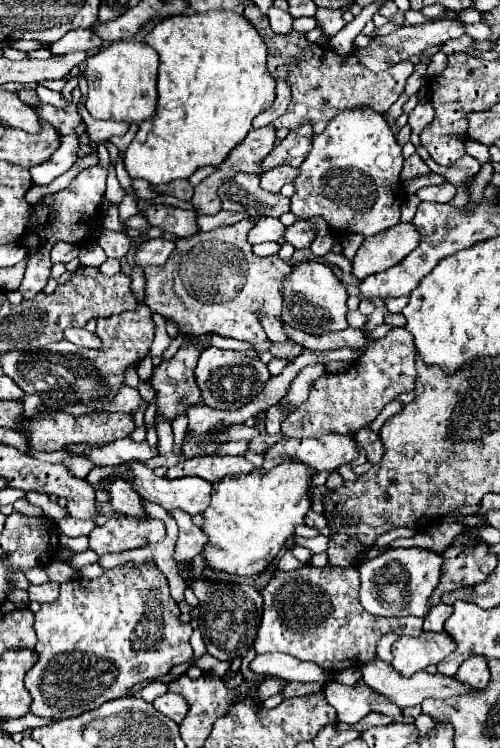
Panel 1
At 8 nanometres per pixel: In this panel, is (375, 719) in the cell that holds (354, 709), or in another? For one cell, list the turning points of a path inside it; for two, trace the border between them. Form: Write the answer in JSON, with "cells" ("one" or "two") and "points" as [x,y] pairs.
{"cells":"two","points":[[338,721],[347,724],[356,724],[357,722],[360,722],[363,718],[365,718],[367,714],[370,714],[372,712]]}

